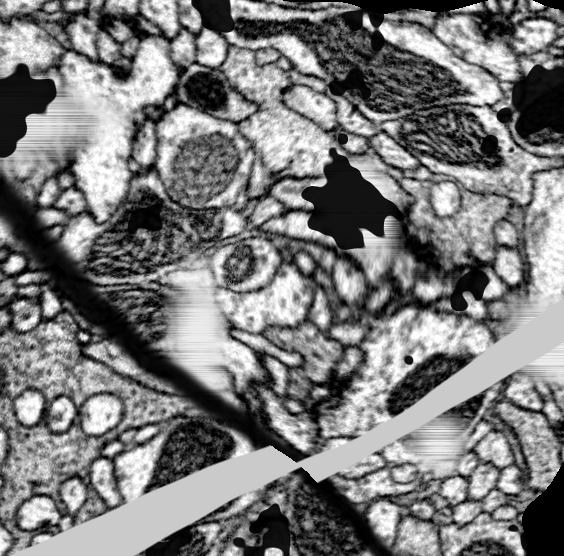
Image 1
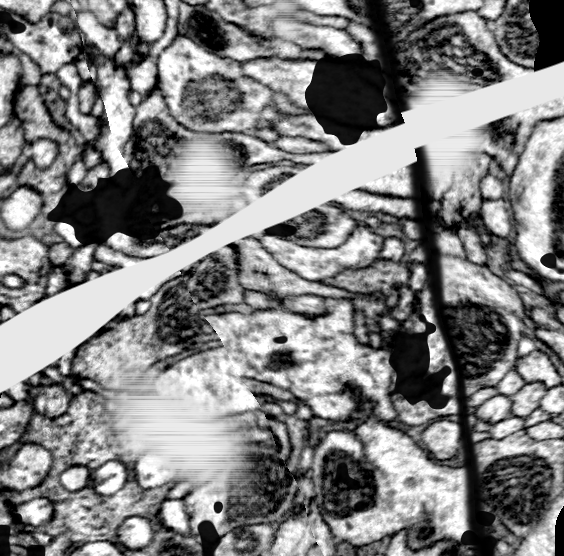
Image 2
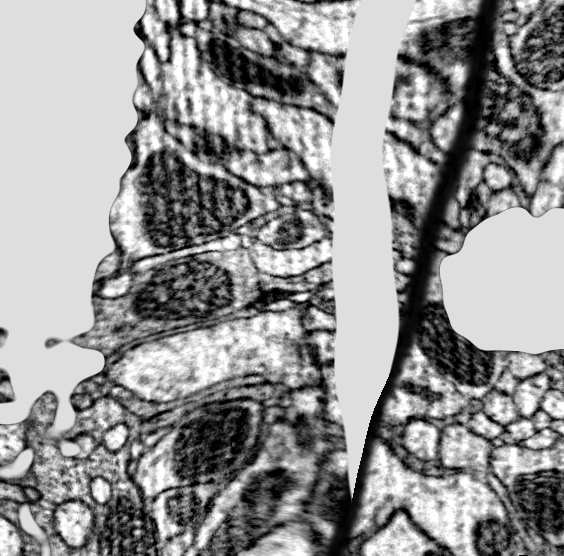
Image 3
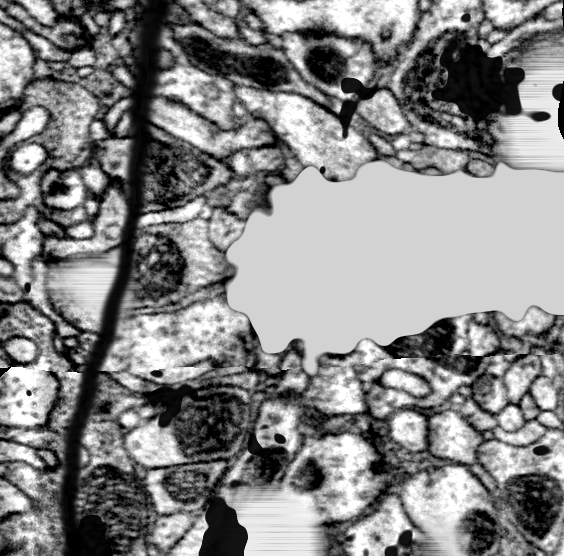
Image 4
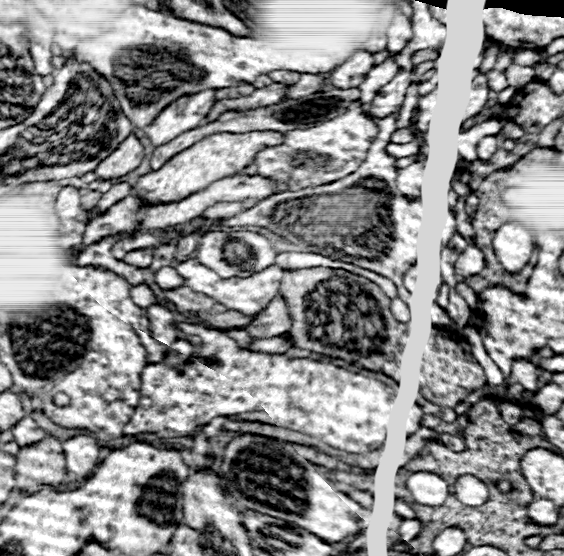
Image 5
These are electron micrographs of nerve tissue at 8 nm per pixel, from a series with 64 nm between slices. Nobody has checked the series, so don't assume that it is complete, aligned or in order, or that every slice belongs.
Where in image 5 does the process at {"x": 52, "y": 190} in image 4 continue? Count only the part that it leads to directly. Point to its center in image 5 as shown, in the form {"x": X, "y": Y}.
{"x": 471, "y": 262}

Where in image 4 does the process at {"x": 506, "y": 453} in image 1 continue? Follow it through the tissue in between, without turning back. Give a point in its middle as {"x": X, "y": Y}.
{"x": 483, "y": 342}

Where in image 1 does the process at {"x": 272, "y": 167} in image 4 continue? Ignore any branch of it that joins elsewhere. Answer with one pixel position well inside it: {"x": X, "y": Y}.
{"x": 265, "y": 211}

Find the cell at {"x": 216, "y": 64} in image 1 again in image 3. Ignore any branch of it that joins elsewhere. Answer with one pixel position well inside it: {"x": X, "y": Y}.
{"x": 192, "y": 4}

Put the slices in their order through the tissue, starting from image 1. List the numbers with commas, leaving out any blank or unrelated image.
1, 2, 5, 3, 4

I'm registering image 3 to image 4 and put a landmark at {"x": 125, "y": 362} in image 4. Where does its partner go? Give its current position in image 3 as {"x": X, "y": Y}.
{"x": 166, "y": 380}

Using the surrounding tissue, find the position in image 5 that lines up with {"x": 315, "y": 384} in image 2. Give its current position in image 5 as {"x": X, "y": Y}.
{"x": 204, "y": 407}

